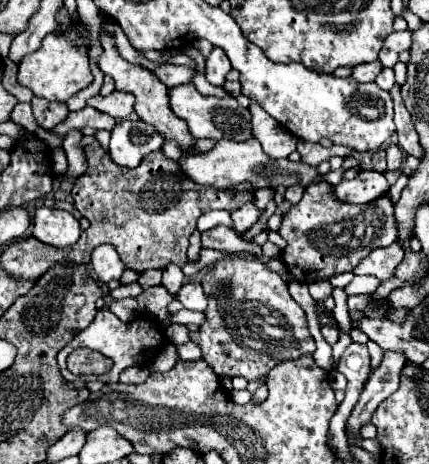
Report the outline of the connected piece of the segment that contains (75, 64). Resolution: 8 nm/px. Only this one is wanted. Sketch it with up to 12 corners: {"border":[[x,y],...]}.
{"border":[[48,34],[18,66],[34,96],[66,102],[92,84],[70,36]]}

